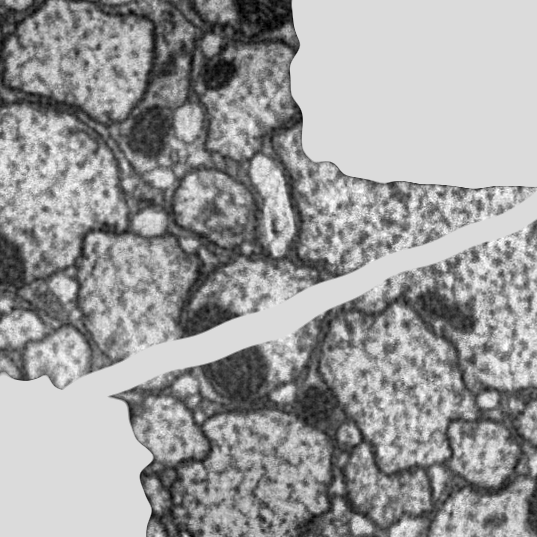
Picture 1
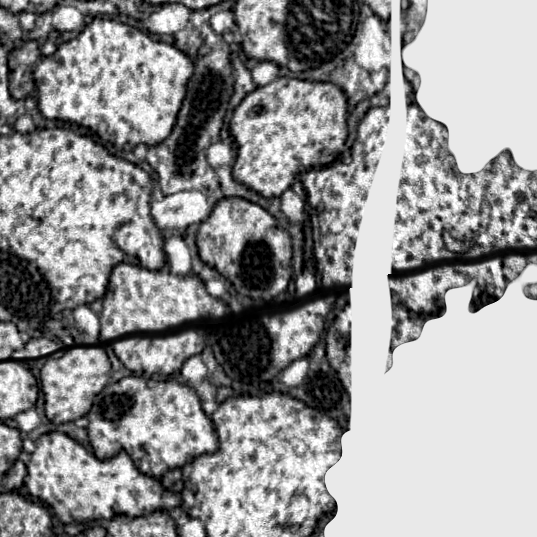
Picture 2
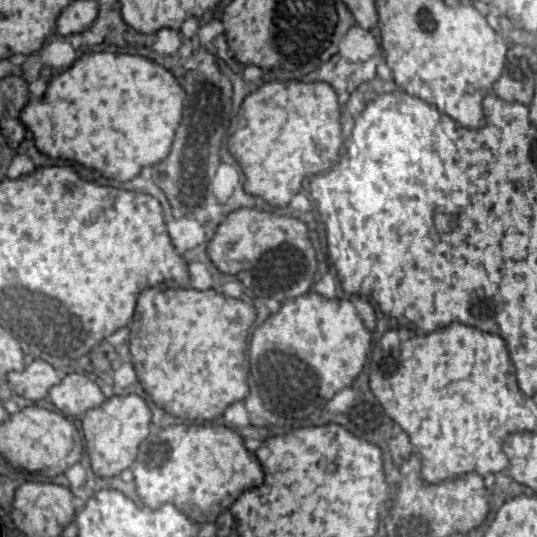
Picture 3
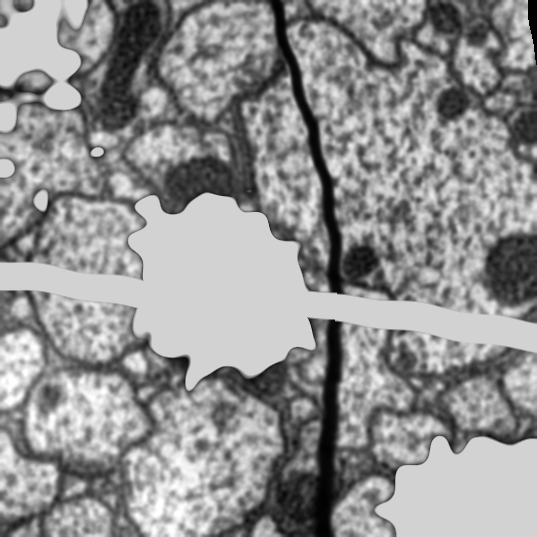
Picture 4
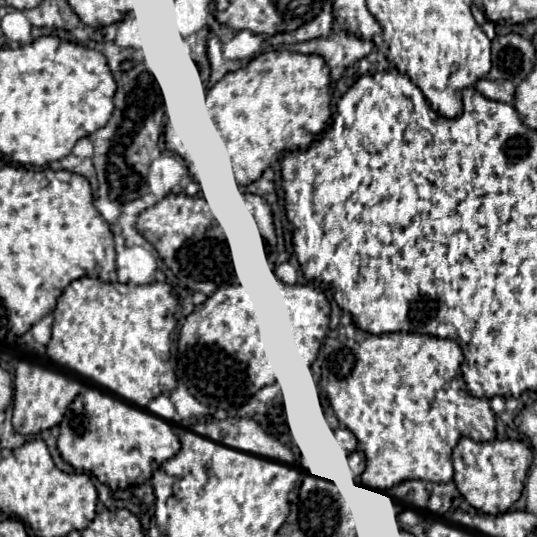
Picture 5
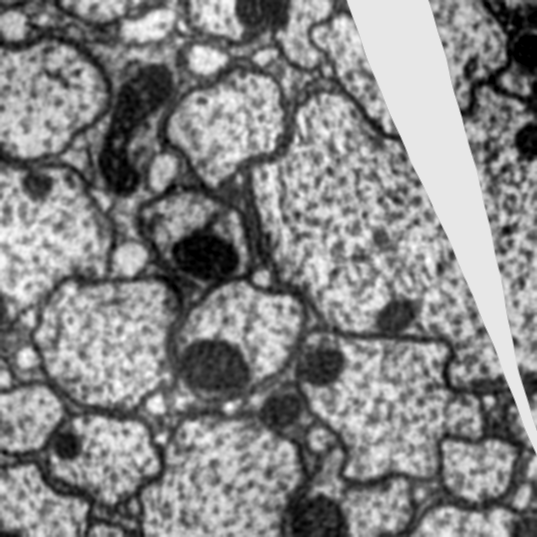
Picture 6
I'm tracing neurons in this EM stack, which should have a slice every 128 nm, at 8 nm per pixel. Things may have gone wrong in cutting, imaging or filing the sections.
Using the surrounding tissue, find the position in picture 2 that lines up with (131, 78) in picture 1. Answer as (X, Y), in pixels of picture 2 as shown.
(170, 105)

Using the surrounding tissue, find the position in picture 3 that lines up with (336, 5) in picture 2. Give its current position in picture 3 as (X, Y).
(317, 4)

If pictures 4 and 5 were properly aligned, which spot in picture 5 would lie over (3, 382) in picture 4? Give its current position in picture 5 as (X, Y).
(43, 395)

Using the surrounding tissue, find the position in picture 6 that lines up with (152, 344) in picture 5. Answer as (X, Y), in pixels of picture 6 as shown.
(149, 336)

